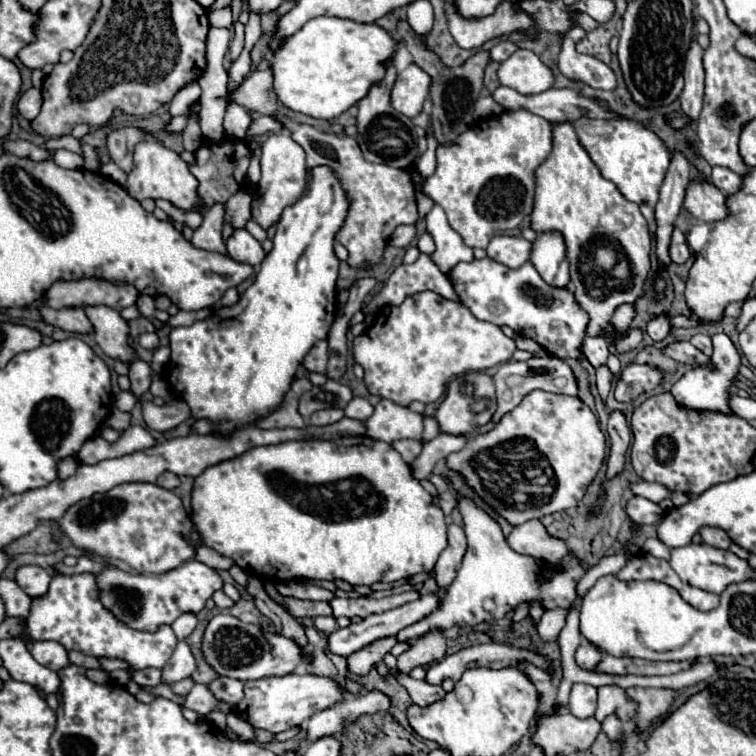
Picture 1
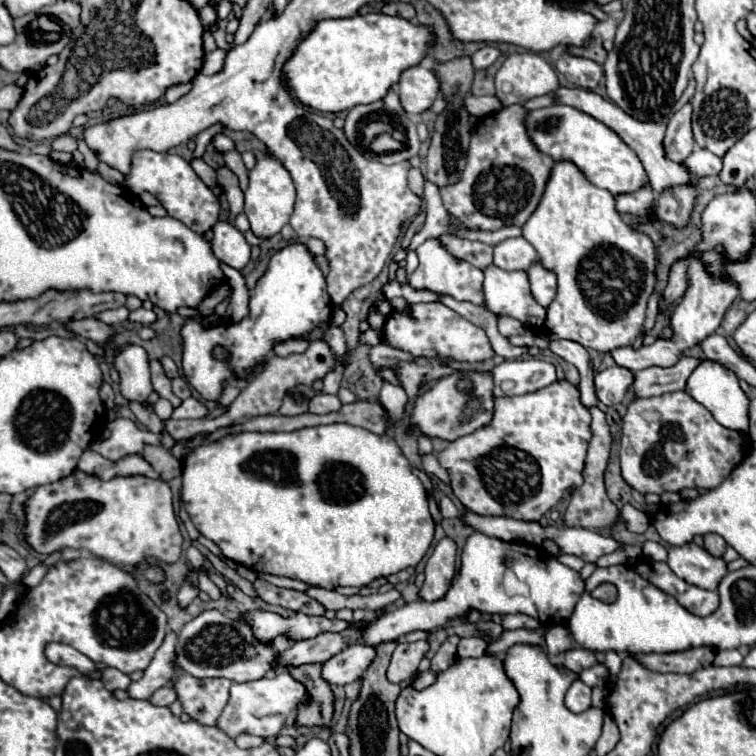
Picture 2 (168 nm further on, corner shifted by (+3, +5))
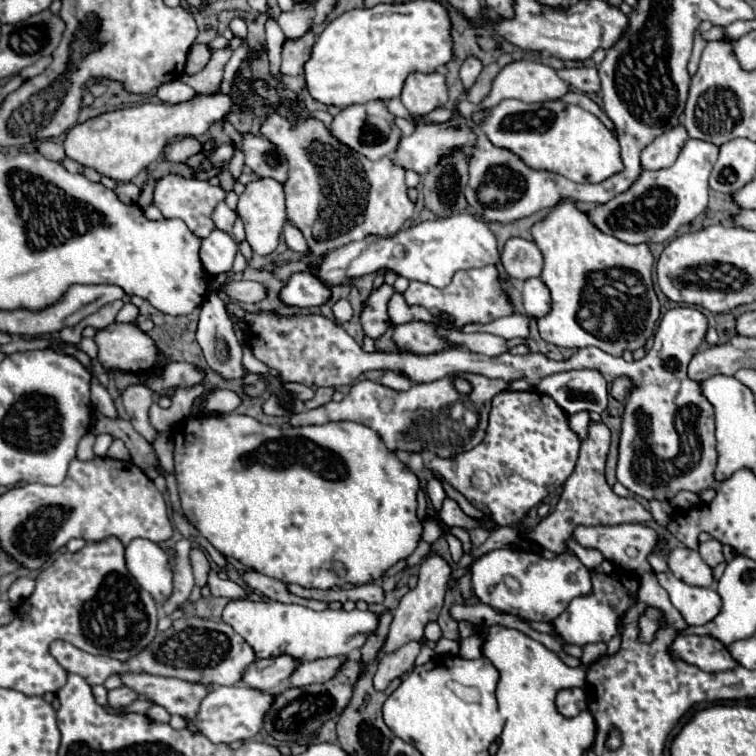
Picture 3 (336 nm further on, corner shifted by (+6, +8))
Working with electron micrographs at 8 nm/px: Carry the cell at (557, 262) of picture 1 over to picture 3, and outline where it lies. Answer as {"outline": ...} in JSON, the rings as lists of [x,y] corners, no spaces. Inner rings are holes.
{"outline":[[[539,277],[523,281],[523,307],[529,317],[541,317],[549,311],[549,289]]]}

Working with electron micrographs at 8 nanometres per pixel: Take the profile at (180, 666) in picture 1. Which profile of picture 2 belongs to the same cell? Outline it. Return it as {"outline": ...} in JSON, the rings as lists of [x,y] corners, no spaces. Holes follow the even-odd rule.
{"outline":[[[168,632],[162,646],[156,650],[152,662],[148,664],[148,668],[144,670],[142,680],[132,682],[128,686],[128,696],[134,700],[148,700],[160,686],[166,686],[174,674],[176,674],[176,666],[174,666],[174,646],[176,646],[176,634]]]}

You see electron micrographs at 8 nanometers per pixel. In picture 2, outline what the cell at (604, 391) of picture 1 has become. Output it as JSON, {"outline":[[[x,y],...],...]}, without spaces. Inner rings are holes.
{"outline":[[[590,408],[590,414],[592,414],[592,424],[590,424],[592,440],[590,440],[588,456],[586,456],[586,464],[584,464],[584,484],[580,488],[576,488],[570,496],[570,504],[564,514],[564,526],[580,526],[580,528],[590,528],[590,530],[600,530],[600,528],[608,528],[608,526],[616,524],[620,520],[620,510],[616,508],[616,504],[608,498],[608,494],[604,490],[604,470],[608,464],[610,448],[612,448],[610,428],[606,424],[604,412],[600,412],[598,408]]]}

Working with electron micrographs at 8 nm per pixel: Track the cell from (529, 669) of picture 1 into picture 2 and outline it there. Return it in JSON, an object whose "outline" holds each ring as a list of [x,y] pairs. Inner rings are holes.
{"outline":[[[462,638],[458,644],[458,656],[460,658],[466,658],[466,656],[478,658],[484,654],[484,648],[486,648],[486,642],[482,642],[480,638]]]}

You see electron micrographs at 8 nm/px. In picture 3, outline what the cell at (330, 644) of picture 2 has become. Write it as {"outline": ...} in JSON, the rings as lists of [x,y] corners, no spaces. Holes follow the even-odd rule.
{"outline":[[[277,655],[269,659],[257,659],[251,663],[243,675],[243,681],[249,687],[257,687],[261,691],[273,691],[279,683],[291,677],[301,661],[291,655]]]}

